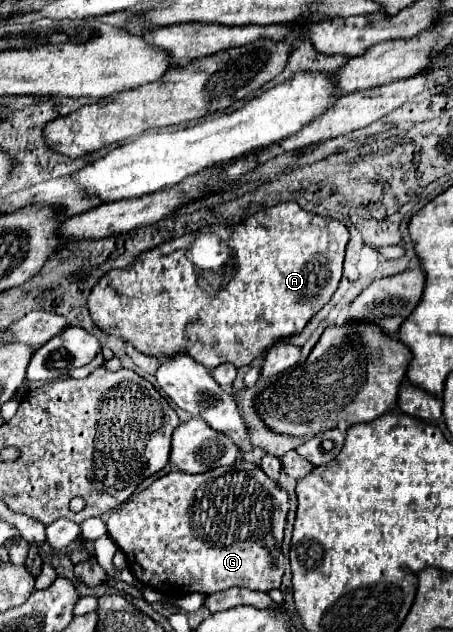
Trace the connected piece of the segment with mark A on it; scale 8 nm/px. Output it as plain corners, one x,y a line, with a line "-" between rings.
281,202
235,224
229,236
225,230
223,240
231,256
219,270
197,270
193,262
187,260
185,254
193,240
195,234
173,238
153,250
141,252
127,268
107,272
91,290
87,306
101,332
131,342
139,352
157,358
187,354
213,370
225,362
235,368
249,366
255,358
263,356
273,340
299,334
305,328
337,290
349,232
345,224
335,218
307,212
297,202

